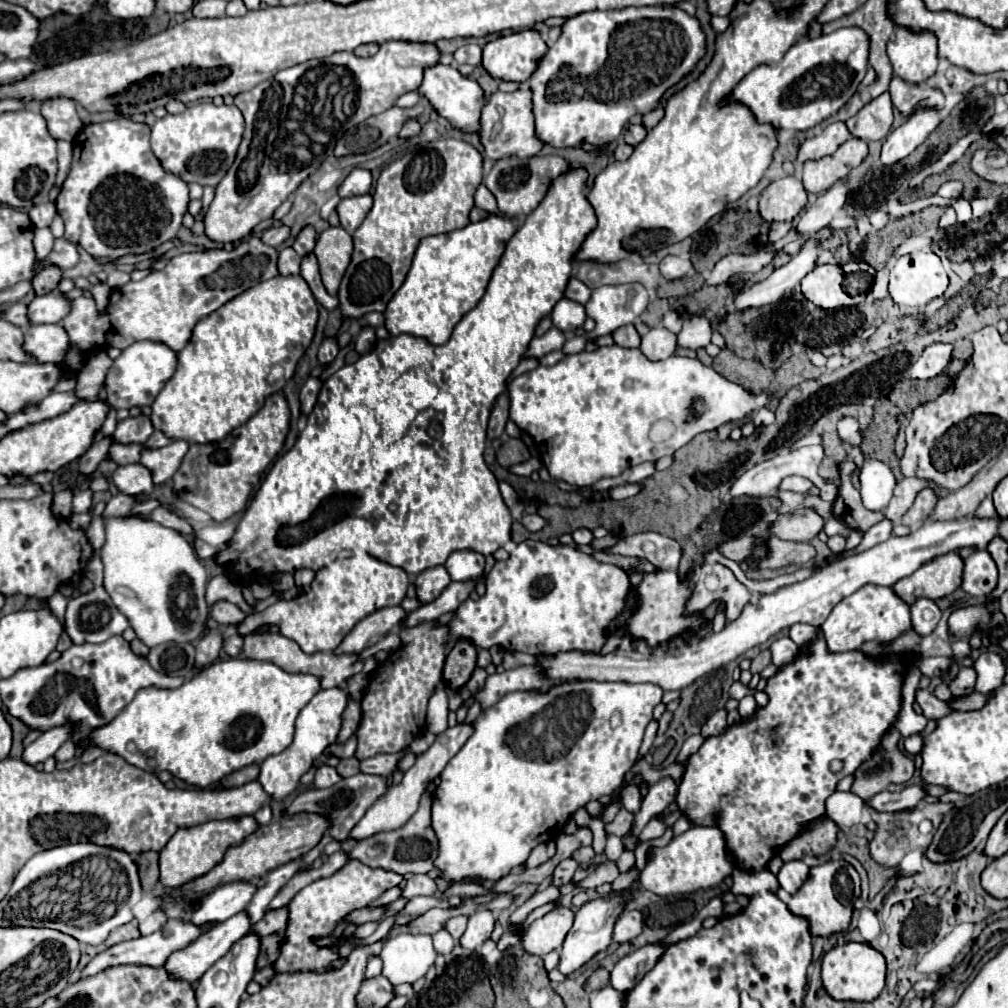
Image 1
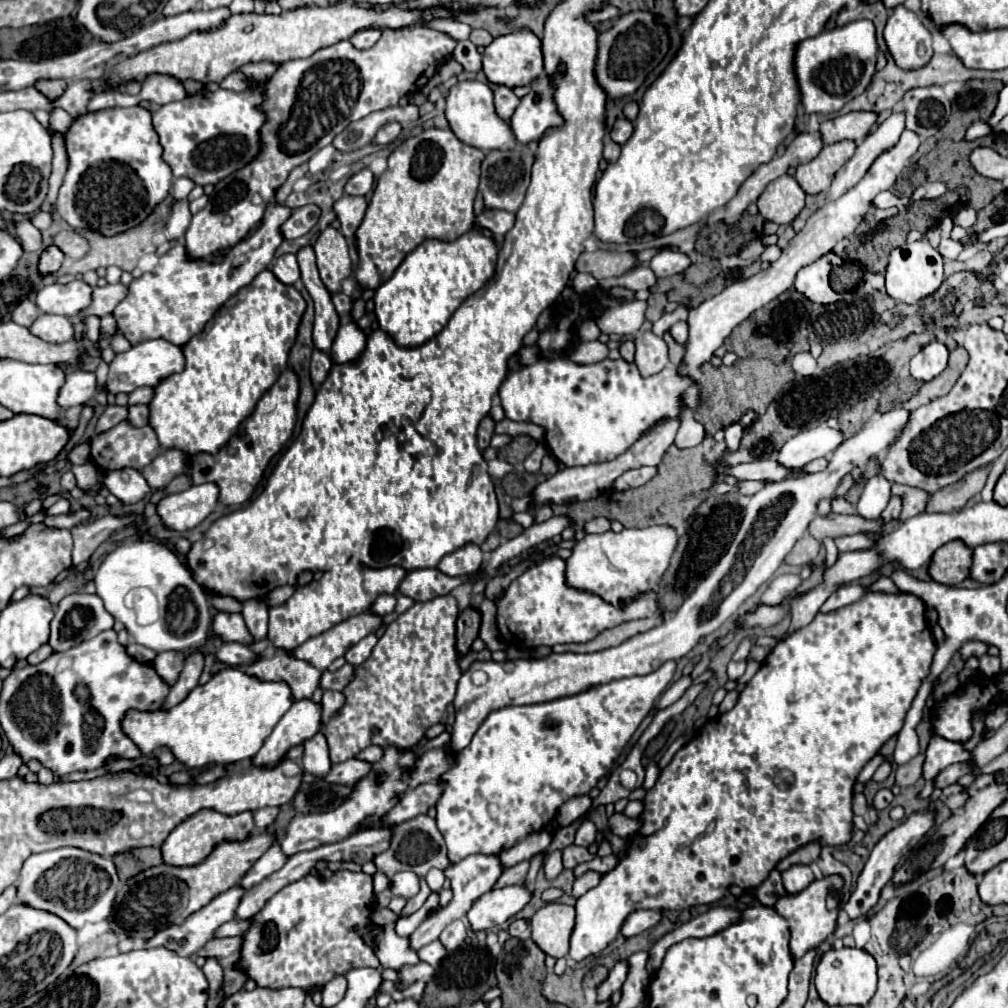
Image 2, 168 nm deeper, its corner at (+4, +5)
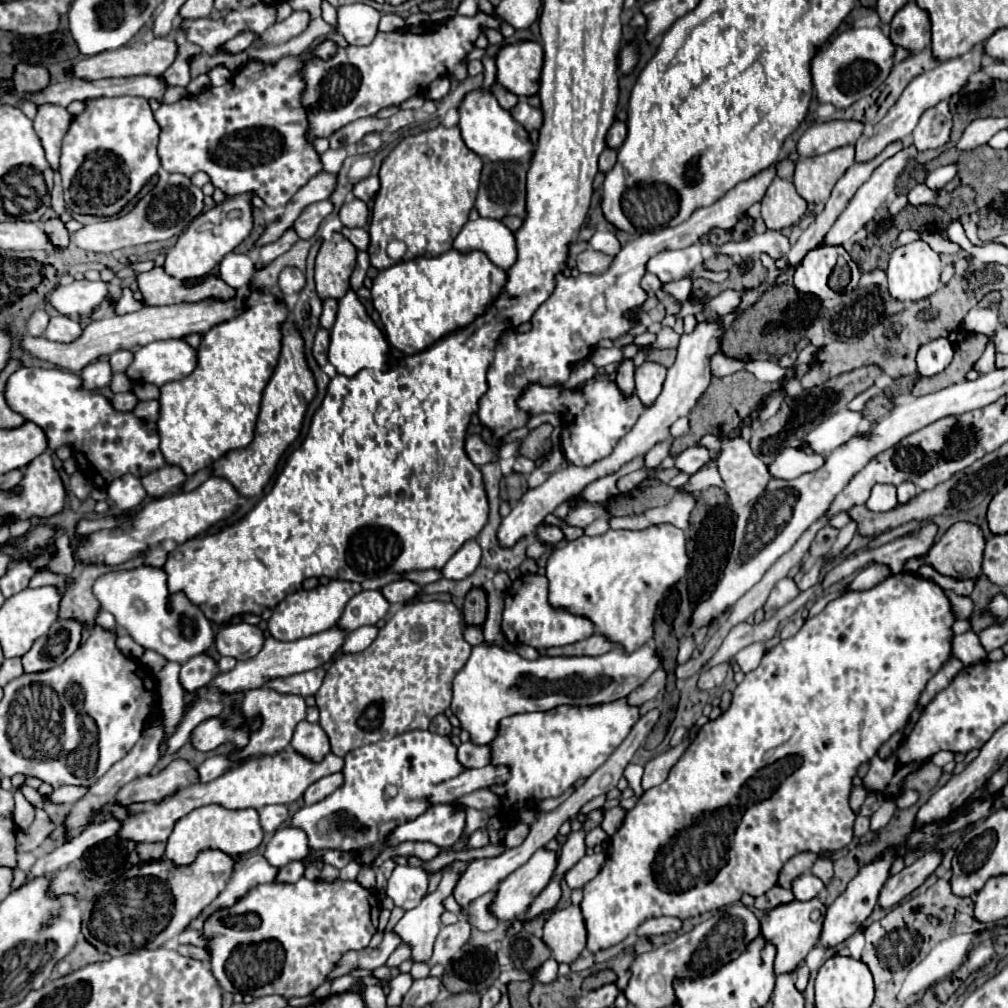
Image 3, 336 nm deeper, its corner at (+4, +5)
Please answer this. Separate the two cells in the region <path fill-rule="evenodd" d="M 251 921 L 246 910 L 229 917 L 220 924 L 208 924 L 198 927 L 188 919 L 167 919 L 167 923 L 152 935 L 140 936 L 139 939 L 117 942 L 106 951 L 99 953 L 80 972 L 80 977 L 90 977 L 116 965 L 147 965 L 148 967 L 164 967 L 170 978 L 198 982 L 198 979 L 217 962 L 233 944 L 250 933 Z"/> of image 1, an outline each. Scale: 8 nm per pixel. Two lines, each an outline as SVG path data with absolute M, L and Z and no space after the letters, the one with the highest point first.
M246 910L233 915L233 917L229 917L229 920L221 921L220 924L212 924L211 929L208 929L207 932L203 932L191 945L171 954L162 967L169 973L170 978L183 979L191 983L198 982L198 979L202 977L205 971L207 971L211 965L214 965L218 959L221 959L223 955L227 954L227 951L231 949L236 941L243 938L246 933L250 933L251 924Z
M167 919L167 923L161 929L155 931L152 935L140 936L139 939L131 939L130 941L117 942L106 951L99 953L88 965L80 972L80 977L90 977L103 971L103 969L112 968L116 965L147 965L148 967L162 967L169 959L169 956L175 951L181 951L193 941L196 941L203 932L211 929L212 924L203 927L198 927L197 924L192 924L188 919Z

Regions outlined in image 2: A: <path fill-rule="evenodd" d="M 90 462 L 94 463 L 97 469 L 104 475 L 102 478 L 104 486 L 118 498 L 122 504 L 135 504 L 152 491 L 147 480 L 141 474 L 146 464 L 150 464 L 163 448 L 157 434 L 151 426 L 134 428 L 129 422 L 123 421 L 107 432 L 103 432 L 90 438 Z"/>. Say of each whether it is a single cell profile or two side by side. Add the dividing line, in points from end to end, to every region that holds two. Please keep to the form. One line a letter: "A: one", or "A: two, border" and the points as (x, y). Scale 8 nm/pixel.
A: two, border (140, 470), (126, 466), (110, 469), (104, 475)

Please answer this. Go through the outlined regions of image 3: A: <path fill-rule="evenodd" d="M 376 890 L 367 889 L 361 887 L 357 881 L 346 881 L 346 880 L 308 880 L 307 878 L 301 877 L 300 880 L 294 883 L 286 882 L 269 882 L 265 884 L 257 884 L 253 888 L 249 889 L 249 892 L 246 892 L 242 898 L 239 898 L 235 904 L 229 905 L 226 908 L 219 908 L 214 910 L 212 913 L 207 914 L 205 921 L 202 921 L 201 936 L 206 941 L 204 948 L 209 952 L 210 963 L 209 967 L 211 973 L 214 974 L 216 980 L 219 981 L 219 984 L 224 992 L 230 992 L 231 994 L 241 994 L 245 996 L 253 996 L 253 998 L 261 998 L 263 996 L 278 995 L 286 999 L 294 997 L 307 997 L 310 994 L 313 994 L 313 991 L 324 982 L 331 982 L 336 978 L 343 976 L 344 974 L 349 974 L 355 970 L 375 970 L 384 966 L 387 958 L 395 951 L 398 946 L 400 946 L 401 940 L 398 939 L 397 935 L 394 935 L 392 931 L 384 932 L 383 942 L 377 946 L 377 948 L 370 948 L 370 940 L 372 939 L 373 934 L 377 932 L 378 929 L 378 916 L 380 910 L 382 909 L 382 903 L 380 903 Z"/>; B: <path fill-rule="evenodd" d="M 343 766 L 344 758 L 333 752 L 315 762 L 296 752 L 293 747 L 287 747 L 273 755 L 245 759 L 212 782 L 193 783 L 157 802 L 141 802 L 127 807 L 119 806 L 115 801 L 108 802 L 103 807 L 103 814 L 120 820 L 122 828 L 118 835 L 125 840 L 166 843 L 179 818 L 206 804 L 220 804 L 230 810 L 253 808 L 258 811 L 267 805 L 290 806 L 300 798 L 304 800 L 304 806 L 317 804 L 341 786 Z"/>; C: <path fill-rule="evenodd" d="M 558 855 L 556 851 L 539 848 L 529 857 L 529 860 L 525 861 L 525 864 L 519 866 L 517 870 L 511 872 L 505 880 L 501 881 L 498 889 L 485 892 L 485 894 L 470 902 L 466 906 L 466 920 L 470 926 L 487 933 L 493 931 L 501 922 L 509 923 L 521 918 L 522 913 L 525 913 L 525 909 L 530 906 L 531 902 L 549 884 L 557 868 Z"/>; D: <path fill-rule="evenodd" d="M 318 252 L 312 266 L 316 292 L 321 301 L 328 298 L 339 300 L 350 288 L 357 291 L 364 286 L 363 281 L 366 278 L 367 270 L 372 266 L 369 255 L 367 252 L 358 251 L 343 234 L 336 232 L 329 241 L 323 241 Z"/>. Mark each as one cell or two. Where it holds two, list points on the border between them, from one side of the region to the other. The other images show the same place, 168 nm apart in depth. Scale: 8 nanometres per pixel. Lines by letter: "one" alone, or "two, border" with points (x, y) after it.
A: two, border (367, 946), (349, 949), (325, 975), (326, 979)
B: two, border (339, 773), (336, 771), (320, 777), (302, 794), (302, 797)
C: two, border (497, 889), (490, 909), (501, 921)
D: two, border (358, 251), (349, 279), (351, 287)

